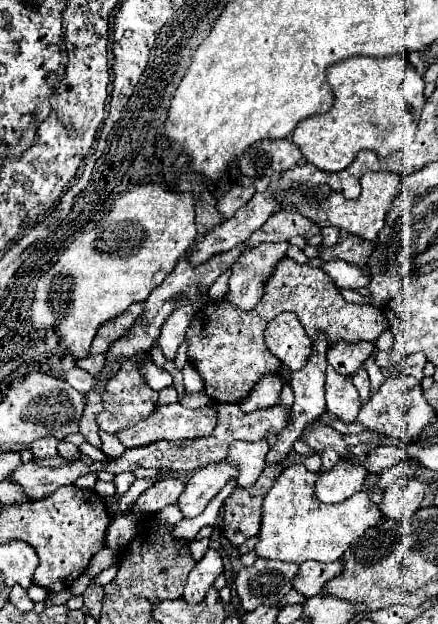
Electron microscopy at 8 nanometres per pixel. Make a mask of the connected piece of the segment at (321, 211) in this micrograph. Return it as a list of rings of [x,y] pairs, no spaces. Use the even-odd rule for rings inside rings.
[[[365,173],[361,177],[361,195],[353,201],[345,199],[341,193],[331,193],[329,199],[325,201],[317,201],[317,199],[303,199],[301,195],[285,195],[283,203],[289,205],[289,207],[299,207],[299,211],[303,215],[307,215],[309,219],[313,219],[319,227],[329,227],[329,225],[335,225],[347,233],[353,233],[357,237],[363,237],[367,241],[373,241],[377,239],[379,231],[383,229],[385,225],[385,219],[387,219],[387,213],[391,211],[393,207],[393,201],[395,197],[399,195],[399,185],[401,185],[401,177],[397,173]]]

